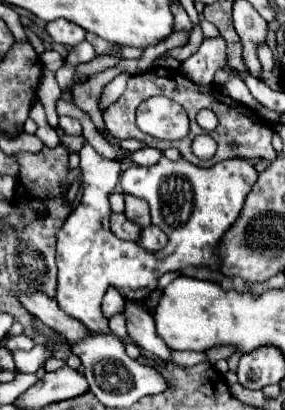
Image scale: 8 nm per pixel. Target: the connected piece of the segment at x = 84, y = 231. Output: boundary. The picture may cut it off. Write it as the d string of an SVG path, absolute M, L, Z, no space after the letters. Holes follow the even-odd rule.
M90 144L80 150L80 172L84 196L62 224L56 248L88 248L88 256L76 260L74 256L58 258L56 300L68 316L80 320L86 328L92 328L92 332L98 334L109 332L108 320L100 314L100 302L108 288L116 288L126 300L142 302L157 289L158 278L166 272L178 272L188 266L206 266L210 270L218 270L220 240L236 222L244 200L258 178L254 166L242 158L232 158L214 164L212 168L198 168L182 158L160 158L150 168L130 166L120 178L124 192L144 198L150 204L152 224L168 232L166 248L152 254L140 246L134 246L134 242L124 242L140 238L142 230L136 224L128 222L124 214L112 214L110 218L108 196L102 192L104 166ZM108 224L118 238L110 232Z

